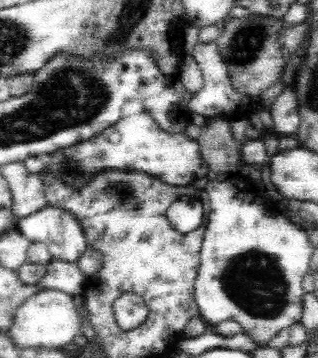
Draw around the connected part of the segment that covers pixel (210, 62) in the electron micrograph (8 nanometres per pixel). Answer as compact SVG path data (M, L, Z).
M214 41L208 44L199 43L191 54L194 61L198 63L202 76L204 77L203 85L187 104L190 113L197 113L206 119L210 118L225 118L226 115L230 117L235 113L243 112L247 109L252 109L255 99L244 95L232 85L230 75L228 75L228 65L224 58L220 55L217 45Z

